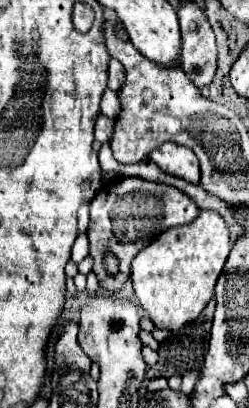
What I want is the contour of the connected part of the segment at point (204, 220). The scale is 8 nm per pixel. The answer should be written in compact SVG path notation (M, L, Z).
M203 210L189 226L165 230L165 234L159 234L133 258L131 280L135 296L157 328L179 330L201 314L213 298L215 282L225 266L231 246L233 242L225 218L217 212Z

